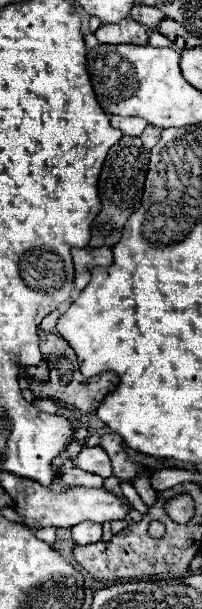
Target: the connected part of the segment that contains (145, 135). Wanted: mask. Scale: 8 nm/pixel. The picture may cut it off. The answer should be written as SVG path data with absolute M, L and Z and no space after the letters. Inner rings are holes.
M146 126L146 130L142 132L142 136L140 136L140 140L142 140L142 144L144 144L144 148L152 148L158 140L160 140L160 128L156 128L156 126Z

